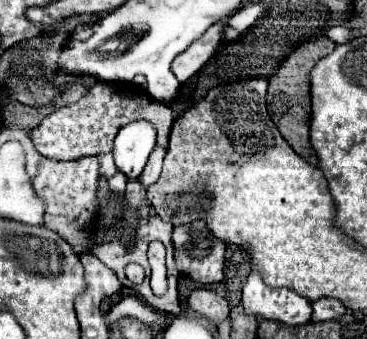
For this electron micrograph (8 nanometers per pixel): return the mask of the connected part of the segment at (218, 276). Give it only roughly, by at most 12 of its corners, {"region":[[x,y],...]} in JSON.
{"region":[[206,223],[174,227],[174,259],[200,283],[224,279],[226,243]]}

